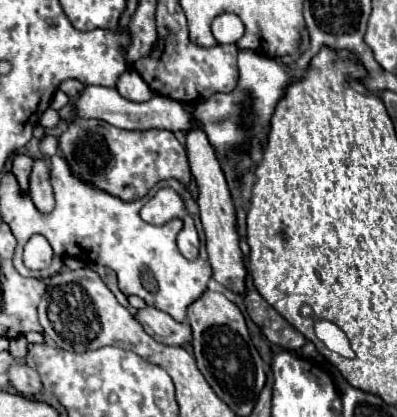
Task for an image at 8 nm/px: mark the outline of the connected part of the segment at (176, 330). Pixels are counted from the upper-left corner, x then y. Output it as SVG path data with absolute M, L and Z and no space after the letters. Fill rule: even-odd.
M146 306L134 314L134 318L140 322L140 326L158 342L170 344L170 346L184 346L192 338L192 330L186 322L176 322L170 314Z

